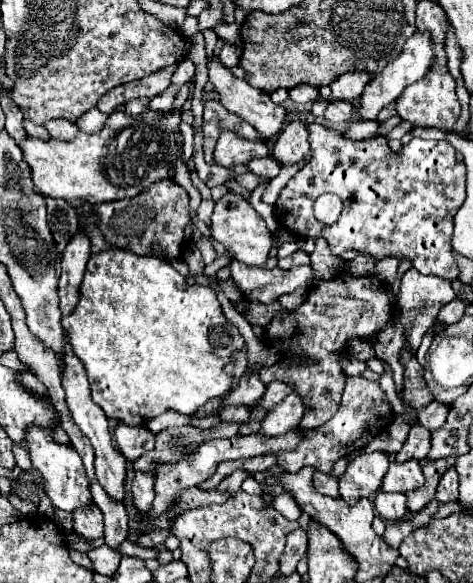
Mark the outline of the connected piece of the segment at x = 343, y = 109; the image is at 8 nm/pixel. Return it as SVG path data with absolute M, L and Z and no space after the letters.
M330 102L324 118L336 128L344 128L356 118L356 106L352 106L350 102Z

